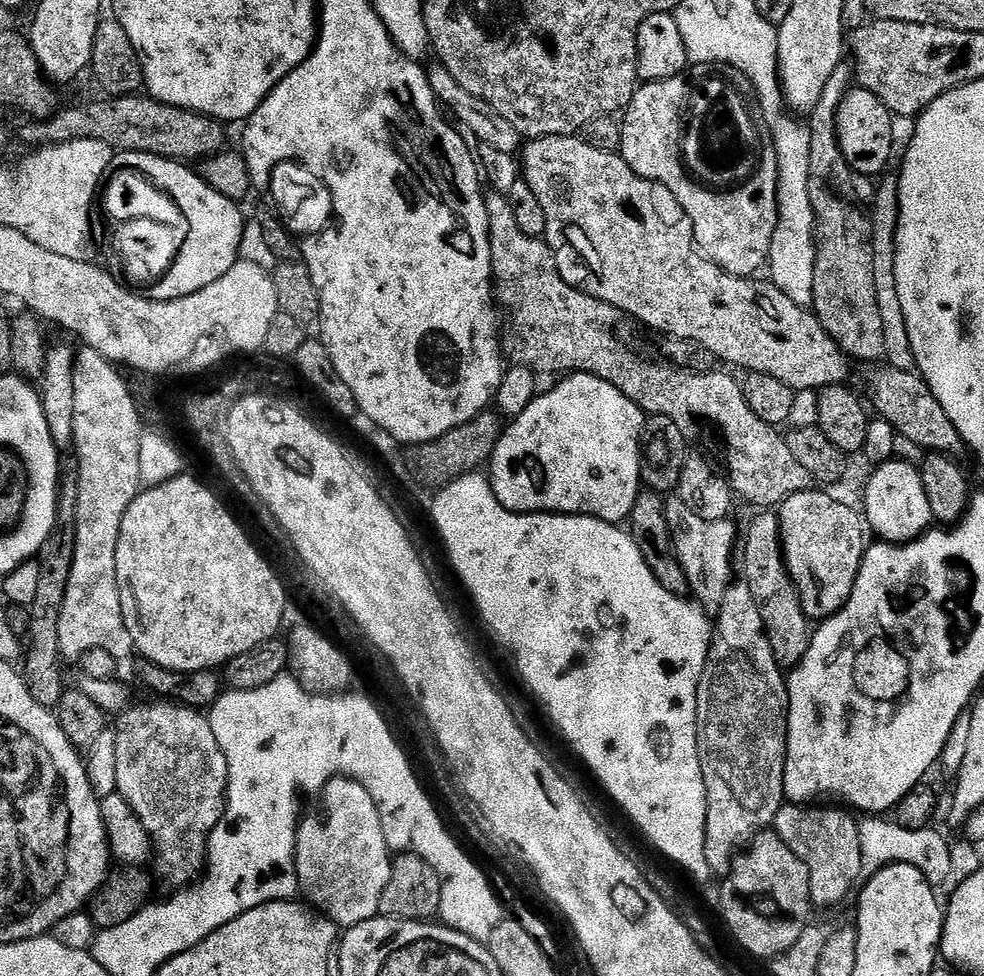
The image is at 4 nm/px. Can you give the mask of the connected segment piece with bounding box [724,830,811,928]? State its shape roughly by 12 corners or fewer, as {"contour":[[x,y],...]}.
{"contour":[[774,831],[733,859],[738,892],[772,892],[766,924],[810,924],[807,867]]}

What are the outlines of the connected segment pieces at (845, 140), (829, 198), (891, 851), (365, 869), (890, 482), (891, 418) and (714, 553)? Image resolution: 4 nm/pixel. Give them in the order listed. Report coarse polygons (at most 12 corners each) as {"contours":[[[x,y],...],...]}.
{"contours":[[[849,87],[837,106],[843,162],[876,176],[892,156],[893,113]],[[818,178],[814,315],[883,361],[869,217]],[[888,818],[858,824],[862,871],[888,864],[945,883],[949,841],[933,828],[903,829]],[[359,782],[296,826],[299,895],[347,930],[376,919],[393,857]],[[893,458],[871,469],[869,529],[908,544],[933,527],[919,467]],[[880,366],[875,415],[932,454],[962,441],[923,376]],[[679,498],[665,518],[679,569],[705,610],[734,583],[731,519],[703,520]]]}

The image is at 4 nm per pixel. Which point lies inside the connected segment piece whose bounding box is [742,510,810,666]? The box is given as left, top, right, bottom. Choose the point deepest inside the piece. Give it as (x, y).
(785, 624)

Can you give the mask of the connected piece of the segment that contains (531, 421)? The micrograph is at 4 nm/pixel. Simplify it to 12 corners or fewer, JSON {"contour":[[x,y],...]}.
{"contour":[[573,372],[503,429],[511,512],[619,525],[642,493],[646,414]]}

